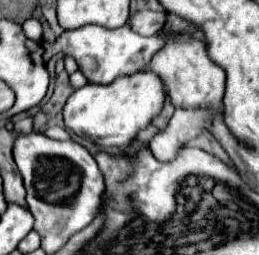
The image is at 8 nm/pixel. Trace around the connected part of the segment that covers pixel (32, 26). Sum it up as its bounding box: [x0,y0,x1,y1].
[22,18,43,40]

